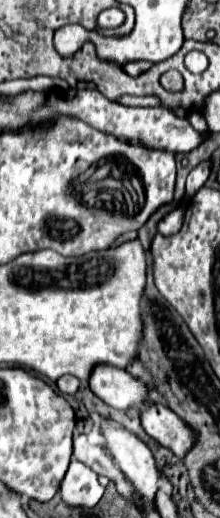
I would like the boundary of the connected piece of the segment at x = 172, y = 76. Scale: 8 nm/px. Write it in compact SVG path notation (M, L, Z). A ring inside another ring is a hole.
M168 72L166 76L160 78L160 82L162 82L162 86L164 86L166 90L170 90L170 92L178 92L178 90L182 88L182 84L184 84L184 80L182 80L182 76L180 76L178 72Z

